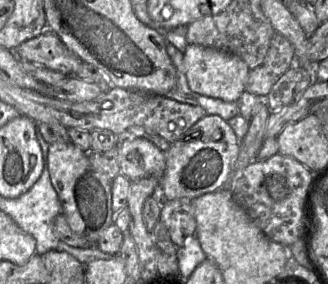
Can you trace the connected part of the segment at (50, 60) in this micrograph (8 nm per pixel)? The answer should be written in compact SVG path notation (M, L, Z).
M48 29L21 43L16 49L16 55L20 60L44 65L66 76L75 76L82 62L53 31Z

